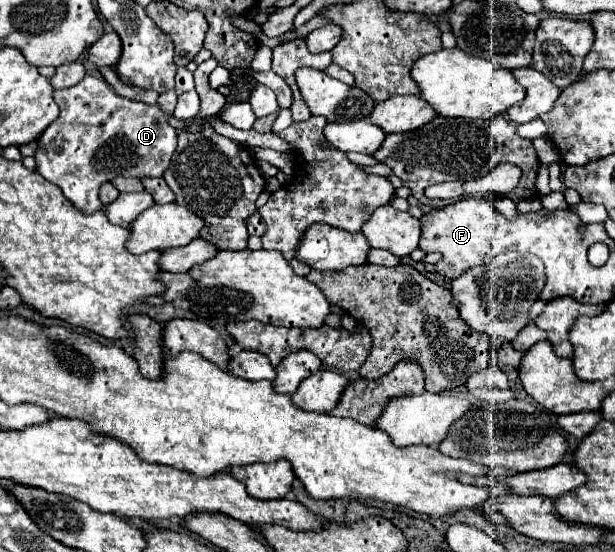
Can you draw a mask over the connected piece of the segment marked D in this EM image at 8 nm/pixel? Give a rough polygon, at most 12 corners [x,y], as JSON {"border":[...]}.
{"border":[[101,77],[53,93],[37,171],[81,213],[161,177],[177,131]]}

